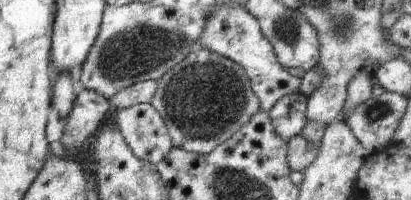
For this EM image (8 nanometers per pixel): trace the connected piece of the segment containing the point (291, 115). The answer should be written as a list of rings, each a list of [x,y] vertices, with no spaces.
[[[298,92],[284,95],[269,110],[267,115],[271,118],[272,126],[280,138],[288,142],[301,134],[309,121],[305,115],[306,107],[307,97]]]

